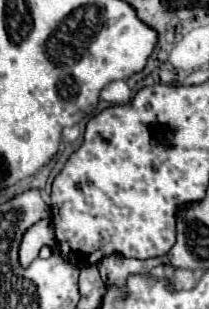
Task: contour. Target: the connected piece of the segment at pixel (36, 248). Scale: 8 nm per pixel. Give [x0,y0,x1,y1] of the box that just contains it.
[20,219,56,267]

